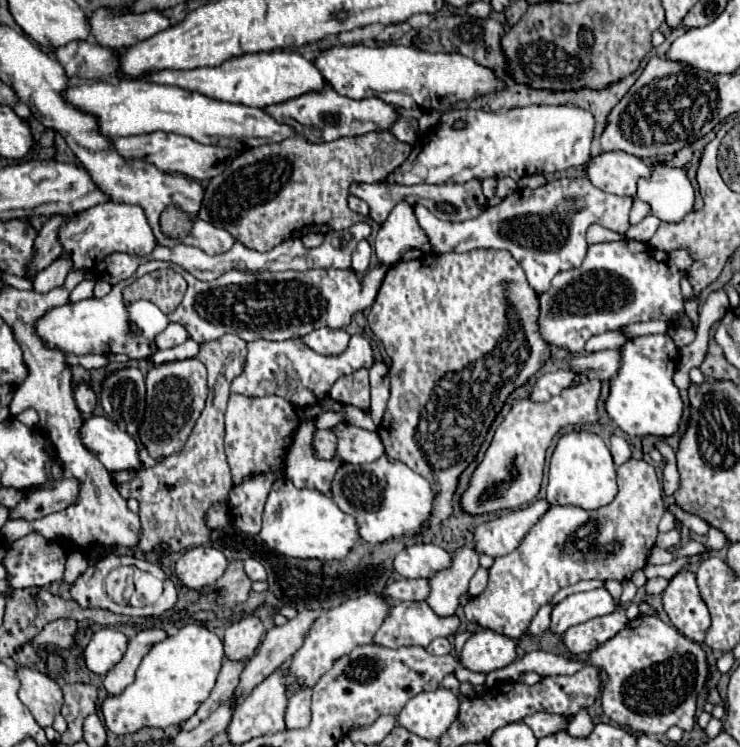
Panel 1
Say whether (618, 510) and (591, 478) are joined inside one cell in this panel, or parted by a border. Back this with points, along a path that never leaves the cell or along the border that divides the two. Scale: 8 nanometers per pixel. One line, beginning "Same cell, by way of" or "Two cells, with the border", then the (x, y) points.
Two cells, with the border (551, 506), (573, 504), (577, 507), (585, 508), (587, 511), (592, 511), (604, 507), (606, 504), (611, 504), (617, 494), (617, 467)

